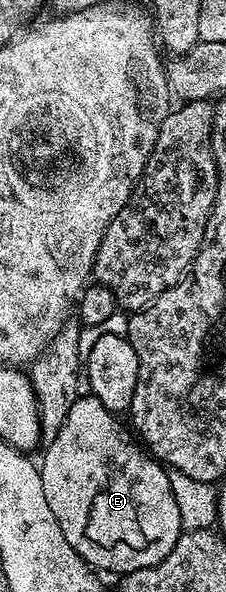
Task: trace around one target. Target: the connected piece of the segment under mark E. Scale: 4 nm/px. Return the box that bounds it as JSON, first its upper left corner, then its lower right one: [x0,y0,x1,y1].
[39,396,182,576]

